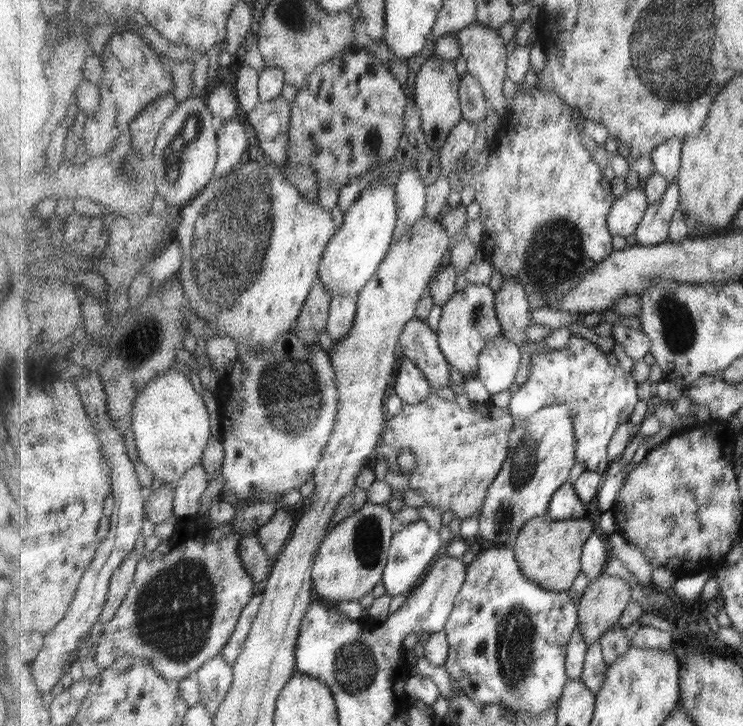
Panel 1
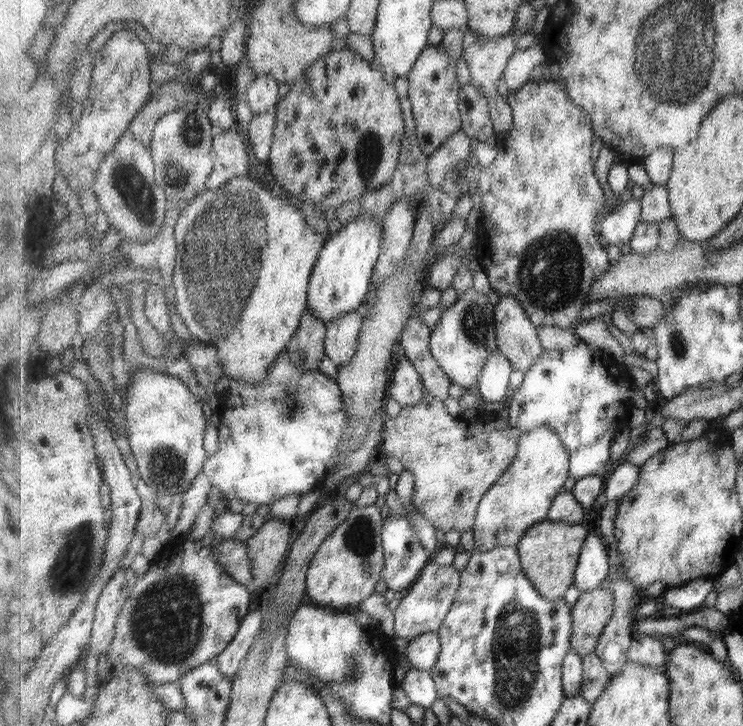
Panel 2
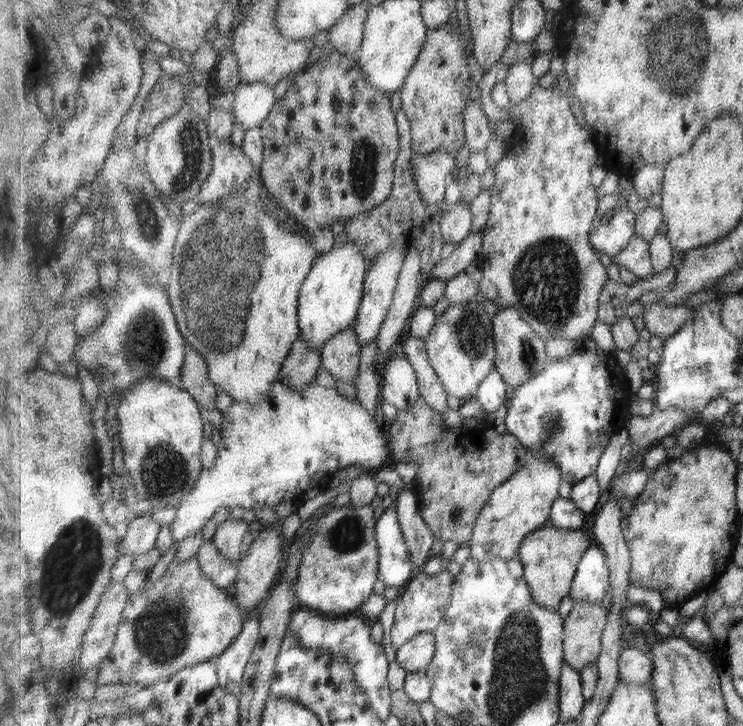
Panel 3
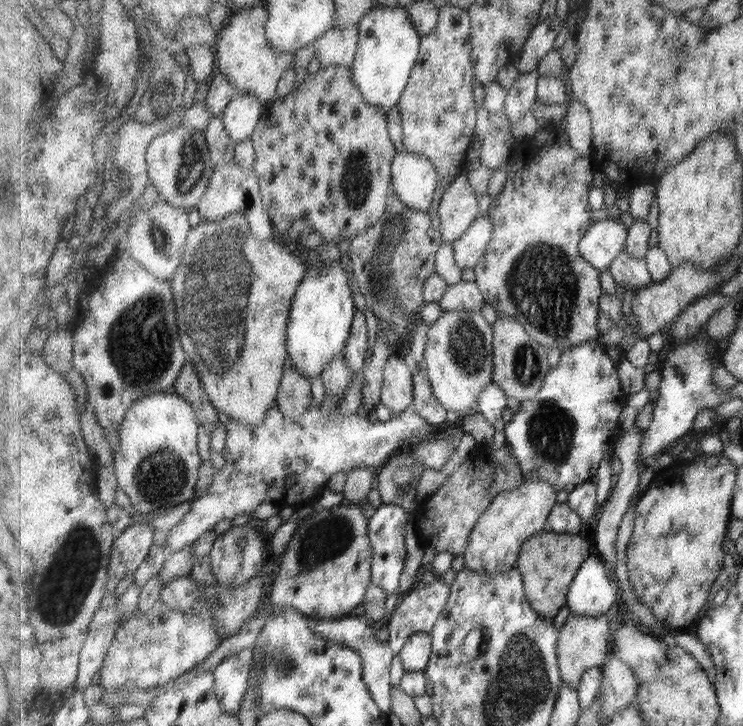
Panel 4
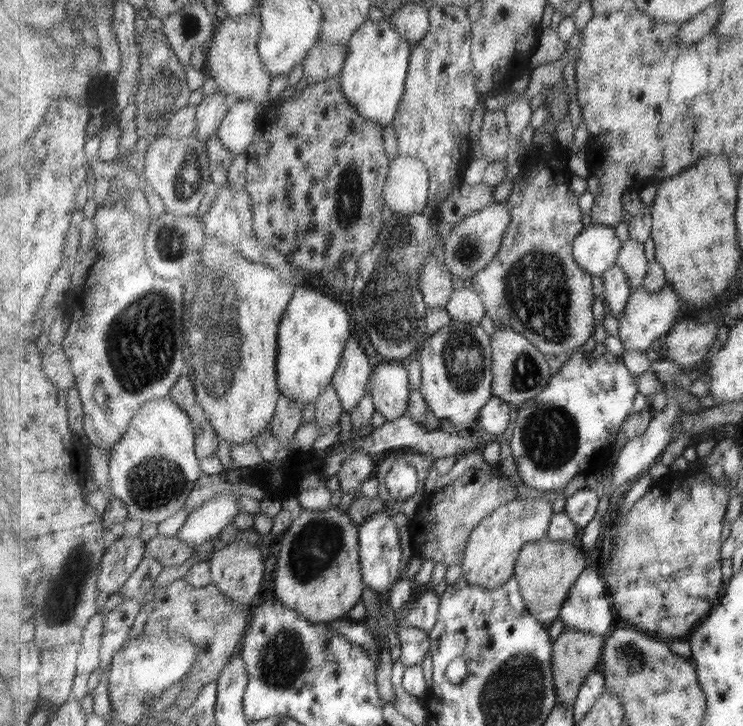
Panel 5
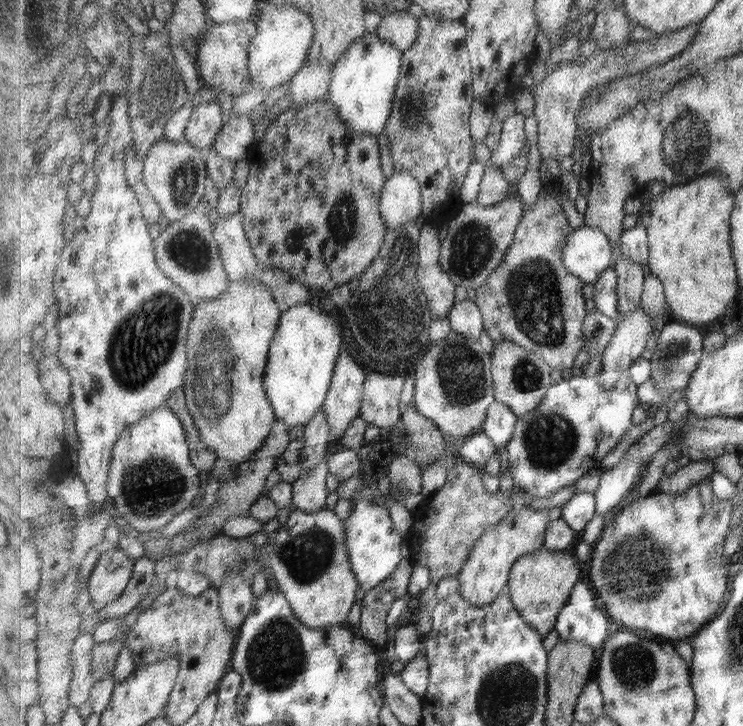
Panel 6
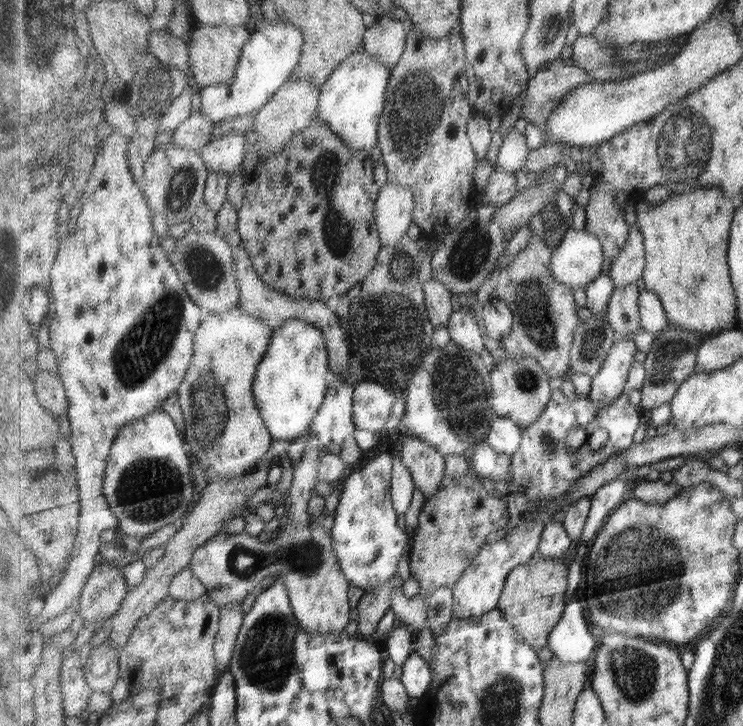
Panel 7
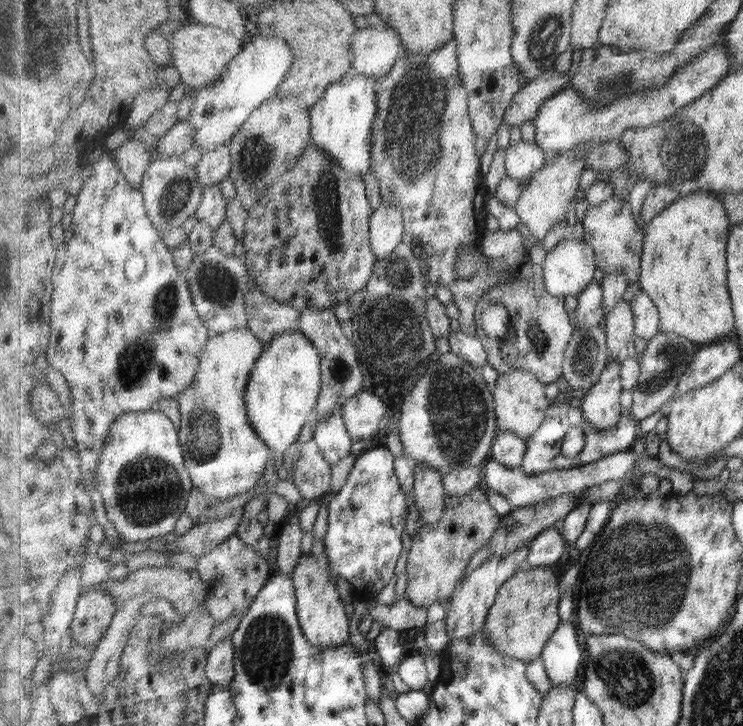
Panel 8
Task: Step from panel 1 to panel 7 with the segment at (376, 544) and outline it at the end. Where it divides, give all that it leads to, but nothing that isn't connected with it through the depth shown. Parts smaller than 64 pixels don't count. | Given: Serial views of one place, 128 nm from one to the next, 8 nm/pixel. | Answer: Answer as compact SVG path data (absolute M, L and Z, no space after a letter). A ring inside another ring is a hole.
M289 517L285 530L266 542L246 533L219 534L197 549L188 567L208 588L208 595L214 603L222 609L245 600L245 596L249 596L265 576L275 575L286 582L293 613L305 632L315 636L344 632L352 622L349 604L351 584L340 569L331 531L323 528L321 519L311 517L307 526L292 526Z

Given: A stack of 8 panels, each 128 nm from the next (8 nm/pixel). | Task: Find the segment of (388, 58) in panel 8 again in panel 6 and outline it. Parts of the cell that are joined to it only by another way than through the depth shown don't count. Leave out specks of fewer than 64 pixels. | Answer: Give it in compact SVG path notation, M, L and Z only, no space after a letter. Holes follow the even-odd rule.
M399 10L381 18L381 22L376 28L376 35L385 42L394 44L401 50L401 53L405 53L416 42L419 27L419 19L406 10Z

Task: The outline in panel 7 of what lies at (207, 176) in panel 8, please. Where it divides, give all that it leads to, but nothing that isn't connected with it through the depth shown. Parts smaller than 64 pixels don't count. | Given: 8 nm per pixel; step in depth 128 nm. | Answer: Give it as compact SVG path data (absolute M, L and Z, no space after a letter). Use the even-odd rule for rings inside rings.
M230 130L218 140L214 139L203 150L209 172L235 172L245 158L246 135Z

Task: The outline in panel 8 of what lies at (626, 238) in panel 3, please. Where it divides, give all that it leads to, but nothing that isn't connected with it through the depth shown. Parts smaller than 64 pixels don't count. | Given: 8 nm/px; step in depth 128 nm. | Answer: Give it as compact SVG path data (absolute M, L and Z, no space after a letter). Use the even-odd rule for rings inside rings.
M563 238L541 265L546 291L553 296L578 297L594 282L599 269L594 254L593 247L583 239Z

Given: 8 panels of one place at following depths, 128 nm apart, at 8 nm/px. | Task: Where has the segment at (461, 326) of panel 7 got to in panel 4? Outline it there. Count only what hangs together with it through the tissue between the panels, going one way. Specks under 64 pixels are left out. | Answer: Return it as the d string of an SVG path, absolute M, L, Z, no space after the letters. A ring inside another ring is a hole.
M460 280L449 285L447 292L440 300L445 311L449 310L481 310L486 303L482 290L476 281Z

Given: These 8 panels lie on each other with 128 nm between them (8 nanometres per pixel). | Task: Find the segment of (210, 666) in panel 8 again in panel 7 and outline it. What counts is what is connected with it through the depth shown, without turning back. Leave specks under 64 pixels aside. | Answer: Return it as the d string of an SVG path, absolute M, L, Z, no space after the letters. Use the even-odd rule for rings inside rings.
M242 600L224 606L221 613L220 629L215 643L216 667L219 675L230 672L231 659L244 621Z

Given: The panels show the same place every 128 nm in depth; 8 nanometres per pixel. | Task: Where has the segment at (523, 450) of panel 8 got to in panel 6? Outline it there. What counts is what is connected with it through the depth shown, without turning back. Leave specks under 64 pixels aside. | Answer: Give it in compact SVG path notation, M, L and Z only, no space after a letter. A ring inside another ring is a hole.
M497 401L489 407L487 419L483 424L483 432L491 438L497 449L501 446L507 447L515 435L517 422L518 417L513 410Z

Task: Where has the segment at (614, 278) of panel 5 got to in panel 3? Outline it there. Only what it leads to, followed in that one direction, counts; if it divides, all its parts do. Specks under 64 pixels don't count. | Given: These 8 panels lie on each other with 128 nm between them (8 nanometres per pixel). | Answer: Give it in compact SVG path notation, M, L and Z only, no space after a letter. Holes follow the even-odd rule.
M634 236L629 246L615 256L614 262L621 268L626 268L635 274L637 279L648 279L654 272L650 241Z

